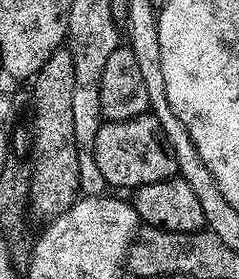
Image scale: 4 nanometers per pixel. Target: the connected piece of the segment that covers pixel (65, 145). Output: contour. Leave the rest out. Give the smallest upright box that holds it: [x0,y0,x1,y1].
[30,47,80,219]

